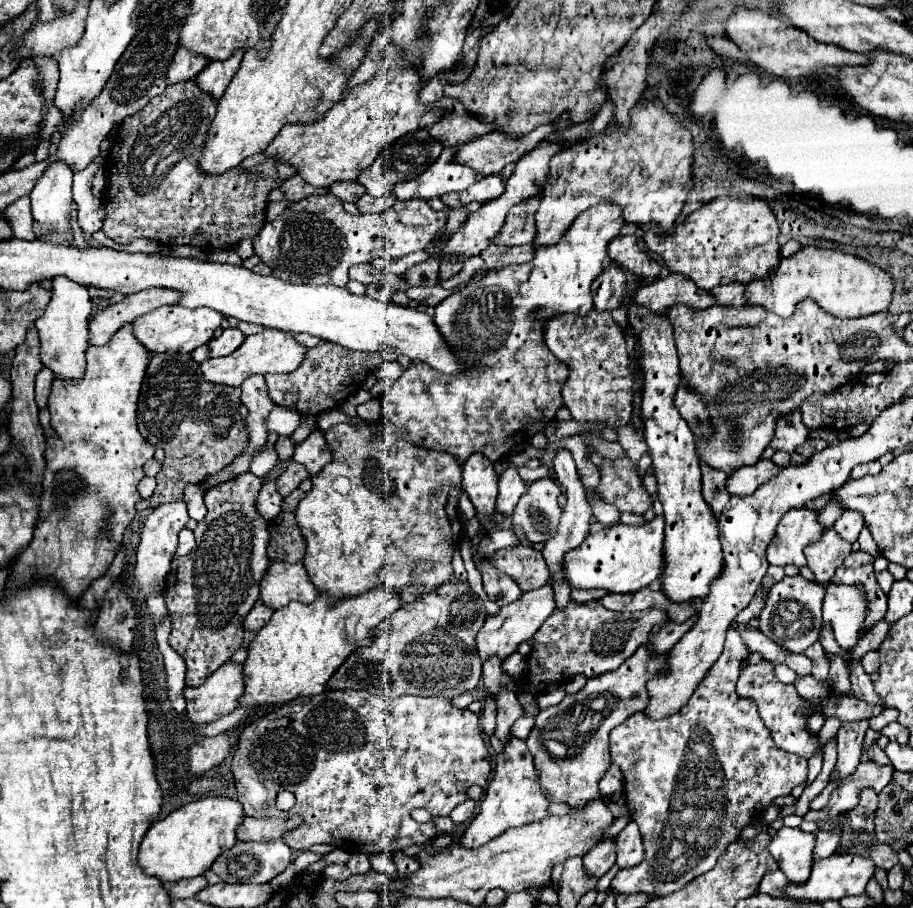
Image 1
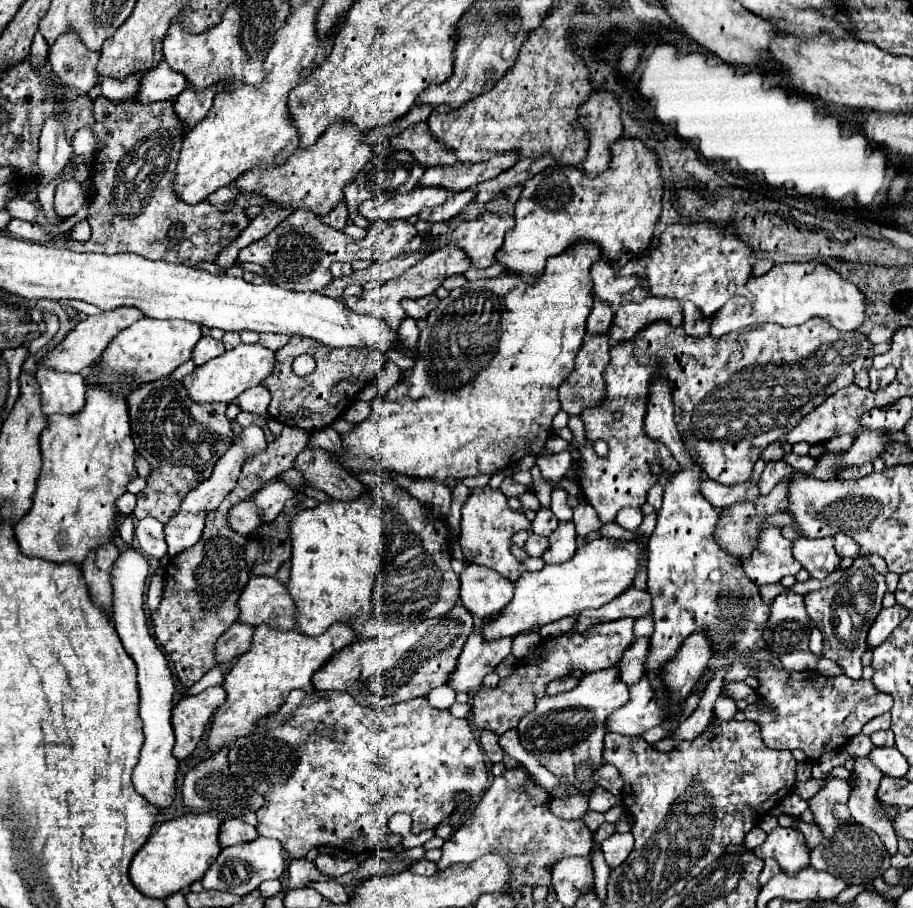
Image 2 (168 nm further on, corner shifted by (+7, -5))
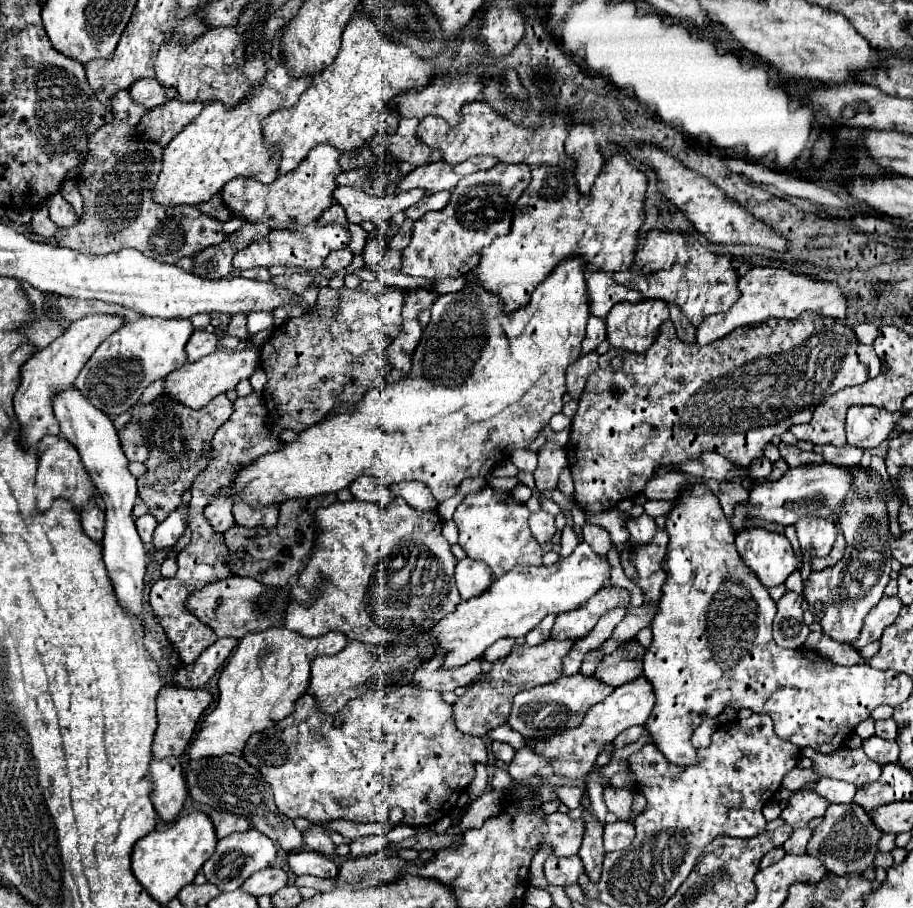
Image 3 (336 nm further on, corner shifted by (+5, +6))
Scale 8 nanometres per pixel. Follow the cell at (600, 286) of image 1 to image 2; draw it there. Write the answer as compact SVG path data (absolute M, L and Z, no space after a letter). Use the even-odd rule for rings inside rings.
M592 311L588 321L586 321L586 335L600 335L600 333L608 333L610 325L612 325L612 311Z

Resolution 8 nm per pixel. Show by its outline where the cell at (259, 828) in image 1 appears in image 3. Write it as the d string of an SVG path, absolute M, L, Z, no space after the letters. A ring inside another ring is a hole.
M210 812L210 818L214 822L214 828L216 828L216 836L218 838L224 838L224 836L230 836L234 832L246 832L250 830L250 822L242 816L234 816L234 814L228 814L228 812Z

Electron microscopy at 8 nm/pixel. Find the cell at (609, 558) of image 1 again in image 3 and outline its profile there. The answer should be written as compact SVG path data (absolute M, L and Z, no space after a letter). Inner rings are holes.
M580 542L570 556L560 558L556 564L514 566L482 596L460 602L452 614L442 618L430 632L430 644L434 644L438 650L448 652L448 658L444 662L446 668L462 666L476 656L482 656L484 650L500 638L526 636L526 632L538 626L544 616L558 616L562 612L572 612L584 606L600 588L610 582L610 570L612 566L608 562L608 556L596 554L586 542Z

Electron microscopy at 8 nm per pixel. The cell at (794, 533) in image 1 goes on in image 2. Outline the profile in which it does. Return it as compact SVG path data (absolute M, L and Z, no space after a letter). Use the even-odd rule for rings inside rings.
M768 527L758 537L758 547L742 561L744 573L756 585L778 583L786 575L796 575L802 565L792 557L792 543L782 537L778 527Z

